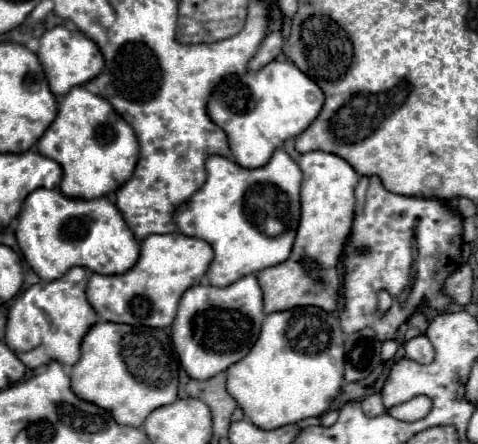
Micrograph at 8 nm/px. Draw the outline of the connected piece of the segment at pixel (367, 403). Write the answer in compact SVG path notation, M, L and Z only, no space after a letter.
M370 394L370 396L366 396L366 398L362 400L362 410L364 410L364 414L368 414L368 416L378 416L378 414L382 414L382 412L384 412L384 404L382 404L380 394Z

